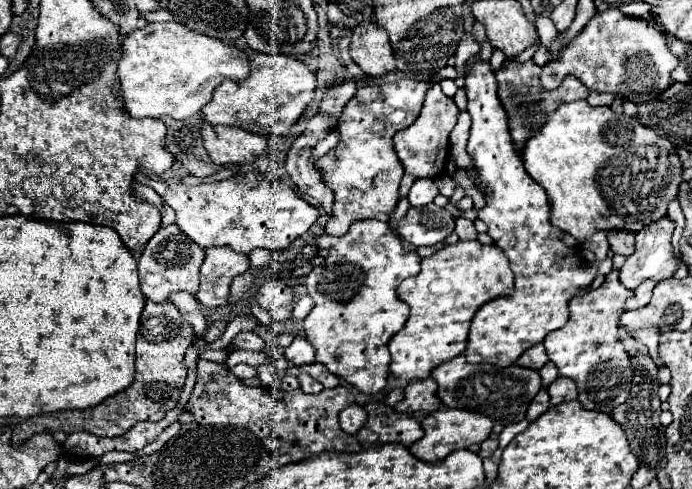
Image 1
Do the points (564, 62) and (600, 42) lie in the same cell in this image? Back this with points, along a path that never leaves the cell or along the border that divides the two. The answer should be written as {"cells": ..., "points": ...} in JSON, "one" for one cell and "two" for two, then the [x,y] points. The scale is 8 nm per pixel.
{"cells":"one","points":[[581,50]]}

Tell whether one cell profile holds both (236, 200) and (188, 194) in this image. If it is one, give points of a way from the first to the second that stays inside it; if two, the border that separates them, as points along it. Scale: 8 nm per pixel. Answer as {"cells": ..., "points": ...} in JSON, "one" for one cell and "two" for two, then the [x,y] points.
{"cells":"one","points":[[209,195]]}

